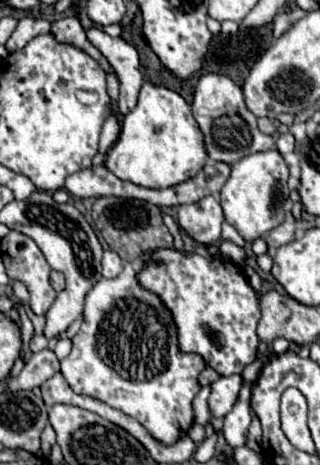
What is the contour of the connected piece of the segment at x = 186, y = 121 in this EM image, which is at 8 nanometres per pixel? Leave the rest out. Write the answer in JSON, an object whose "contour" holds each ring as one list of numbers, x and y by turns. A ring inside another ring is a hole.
{"contour":[[143,81,135,109,123,119,119,141,109,149,105,165,117,177,149,189,165,189,195,177,209,155,203,133,187,101,165,87]]}

